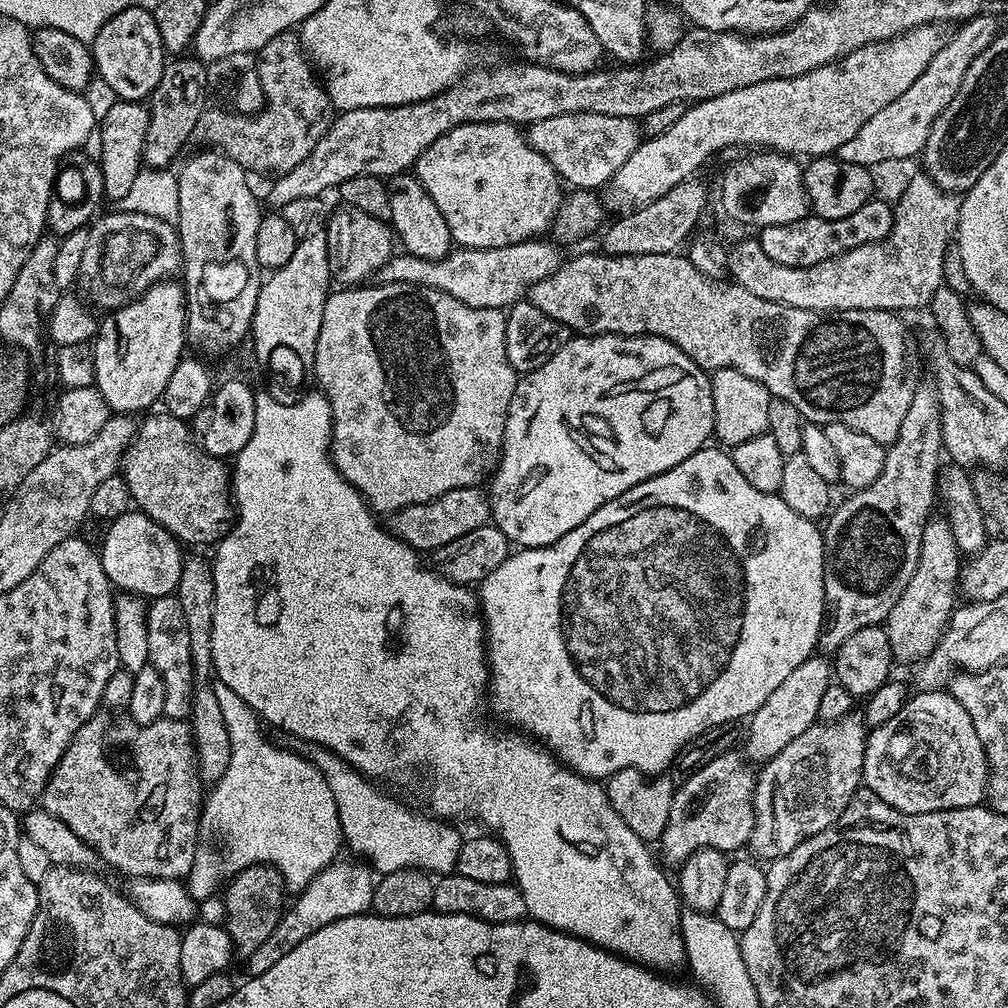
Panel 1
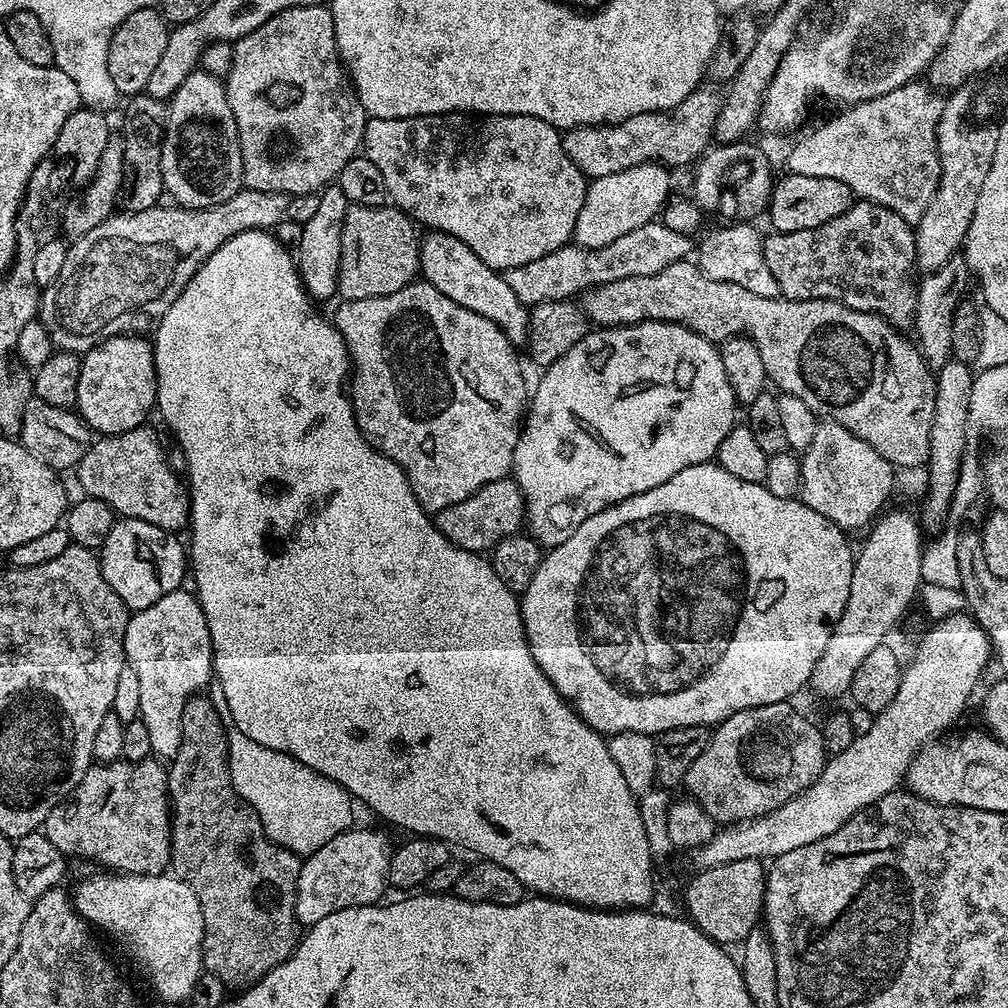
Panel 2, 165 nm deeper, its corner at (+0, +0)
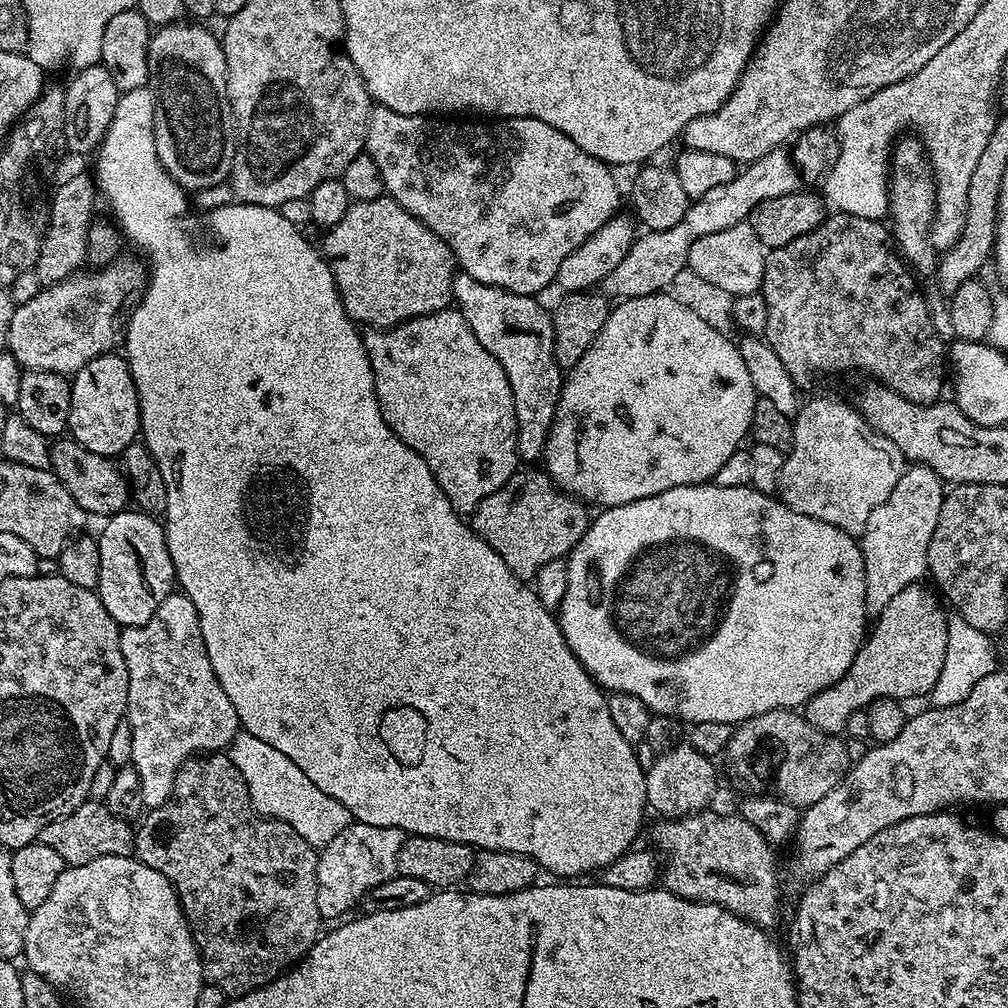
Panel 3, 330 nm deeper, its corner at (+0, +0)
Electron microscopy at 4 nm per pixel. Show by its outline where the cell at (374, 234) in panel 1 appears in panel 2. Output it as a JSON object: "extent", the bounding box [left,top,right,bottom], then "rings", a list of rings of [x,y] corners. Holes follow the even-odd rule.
{"extent":[336,205,420,300],"rings":[[[351,205],[342,226],[342,254],[336,287],[344,300],[382,298],[417,279],[420,241],[412,217],[395,206]]]}

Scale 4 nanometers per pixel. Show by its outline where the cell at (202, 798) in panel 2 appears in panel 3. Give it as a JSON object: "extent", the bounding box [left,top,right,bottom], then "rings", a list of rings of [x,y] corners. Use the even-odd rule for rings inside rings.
{"extent":[134,751,322,997],"rings":[[[223,751],[197,754],[180,767],[174,778],[174,786],[170,790],[170,798],[166,798],[162,806],[151,809],[139,821],[134,832],[134,855],[137,860],[150,866],[150,870],[158,870],[158,874],[162,874],[172,884],[180,900],[180,909],[184,911],[184,917],[188,919],[188,928],[192,932],[196,948],[200,951],[200,965],[204,971],[204,979],[207,983],[222,989],[225,997],[244,996],[256,988],[266,986],[271,980],[277,980],[289,968],[299,964],[322,935],[322,927],[320,928],[322,917],[318,910],[318,886],[316,885],[317,849],[312,848],[310,842],[306,842],[306,838],[302,838],[302,834],[294,830],[294,826],[286,826],[286,822],[271,820],[269,816],[263,816],[257,812],[256,807],[250,802],[246,782],[242,774],[238,774],[238,766],[234,766],[234,762]]]}

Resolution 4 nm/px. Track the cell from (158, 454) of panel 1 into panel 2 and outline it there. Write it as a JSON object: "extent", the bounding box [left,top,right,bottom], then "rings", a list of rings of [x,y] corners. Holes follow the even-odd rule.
{"extent":[74,426,190,534],"rings":[[[141,426],[122,434],[100,436],[88,445],[86,454],[77,462],[74,475],[84,496],[93,496],[116,511],[117,517],[150,522],[173,534],[190,524],[188,490],[183,479],[176,477],[174,469],[164,457],[160,440]]]}

